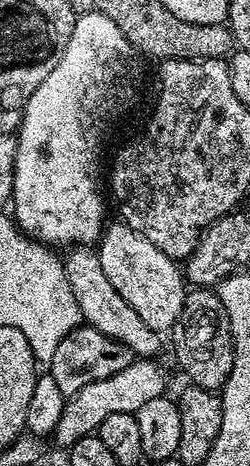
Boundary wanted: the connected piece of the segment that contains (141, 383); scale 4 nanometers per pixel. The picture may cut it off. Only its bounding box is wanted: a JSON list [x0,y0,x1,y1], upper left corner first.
[52,358,167,448]

